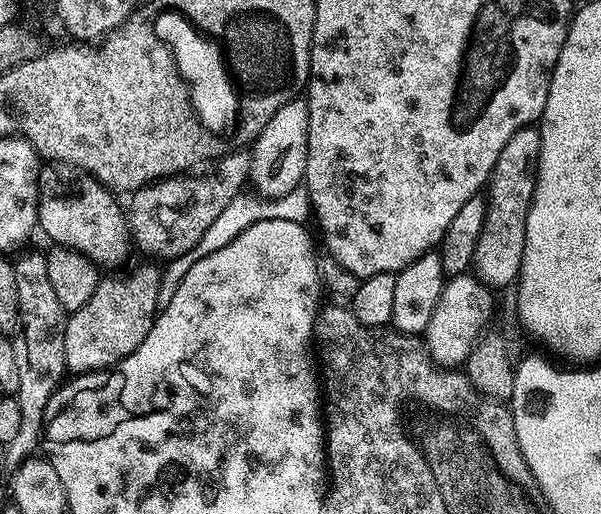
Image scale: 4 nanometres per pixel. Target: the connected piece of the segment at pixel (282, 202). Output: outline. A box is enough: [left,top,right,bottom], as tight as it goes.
[165,186,313,286]

